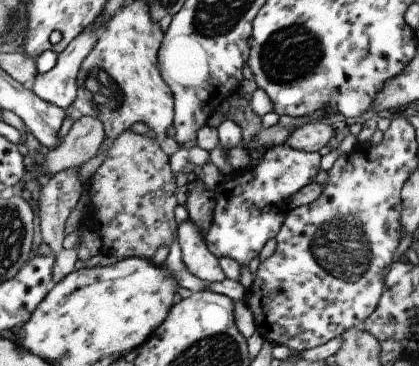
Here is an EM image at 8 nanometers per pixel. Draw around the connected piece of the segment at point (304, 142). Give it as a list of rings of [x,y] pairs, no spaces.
[[[311,121],[295,128],[283,145],[287,144],[292,148],[306,152],[317,152],[323,145],[327,145],[331,137],[333,137],[331,126]]]

